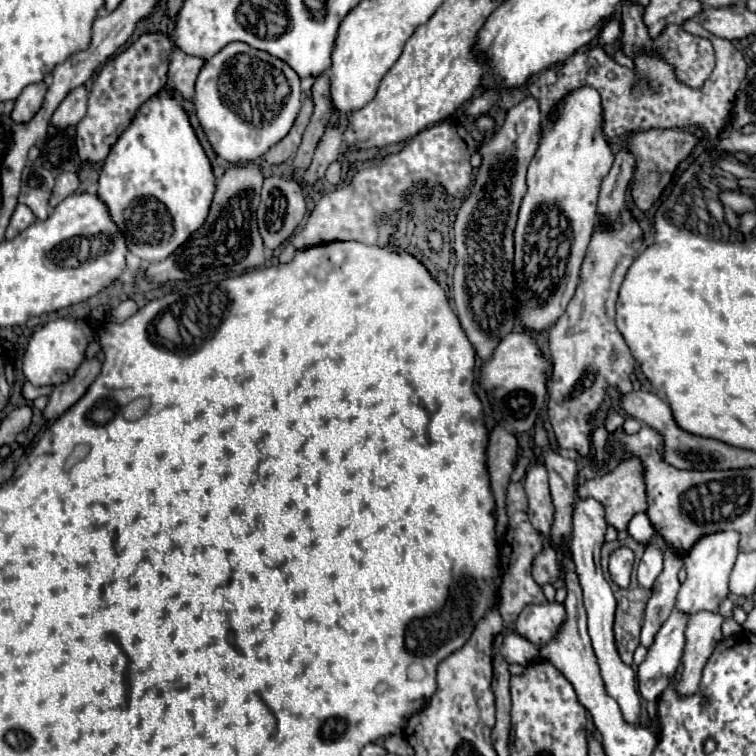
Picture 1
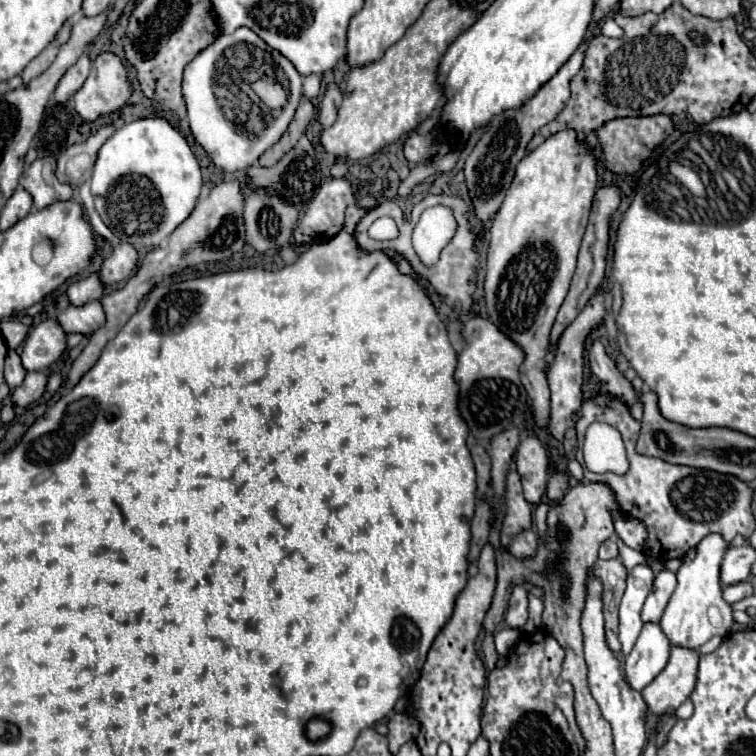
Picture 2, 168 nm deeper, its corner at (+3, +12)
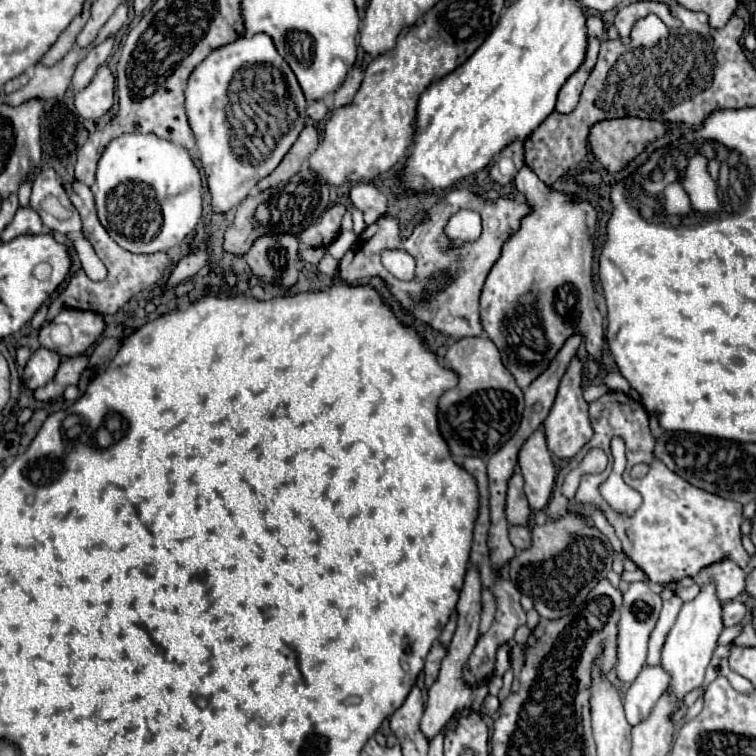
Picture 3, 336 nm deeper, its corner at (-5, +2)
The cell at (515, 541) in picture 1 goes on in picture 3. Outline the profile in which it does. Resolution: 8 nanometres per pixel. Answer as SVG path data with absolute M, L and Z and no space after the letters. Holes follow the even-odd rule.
M518 470L514 472L514 476L510 478L510 484L508 484L506 516L508 516L510 524L524 526L524 528L528 528L530 520L532 520L532 510L528 506L526 496L524 496L524 478Z

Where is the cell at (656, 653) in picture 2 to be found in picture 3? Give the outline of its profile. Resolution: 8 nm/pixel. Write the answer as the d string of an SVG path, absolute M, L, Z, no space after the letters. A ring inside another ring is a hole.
M644 664L642 672L636 676L636 680L630 684L630 688L624 694L626 718L632 726L642 722L650 714L654 702L662 696L668 684L670 684L670 674L662 666Z

